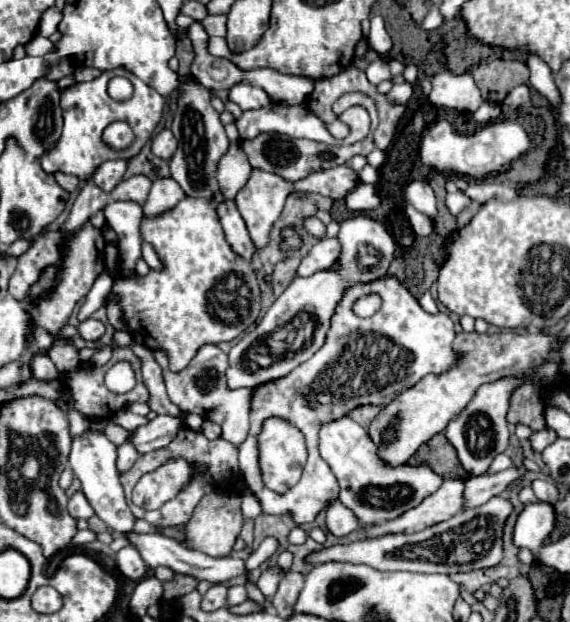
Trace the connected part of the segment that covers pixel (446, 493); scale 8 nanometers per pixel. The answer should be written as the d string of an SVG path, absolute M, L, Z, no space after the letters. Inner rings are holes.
M444 480L438 492L428 496L420 506L408 510L406 514L390 520L386 524L368 524L364 526L366 536L380 536L388 532L420 532L428 526L440 524L464 508L464 482L462 480Z

